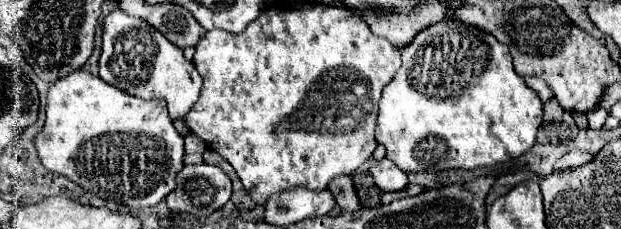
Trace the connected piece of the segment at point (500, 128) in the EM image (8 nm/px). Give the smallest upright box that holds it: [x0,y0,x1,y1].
[375,22,543,172]

